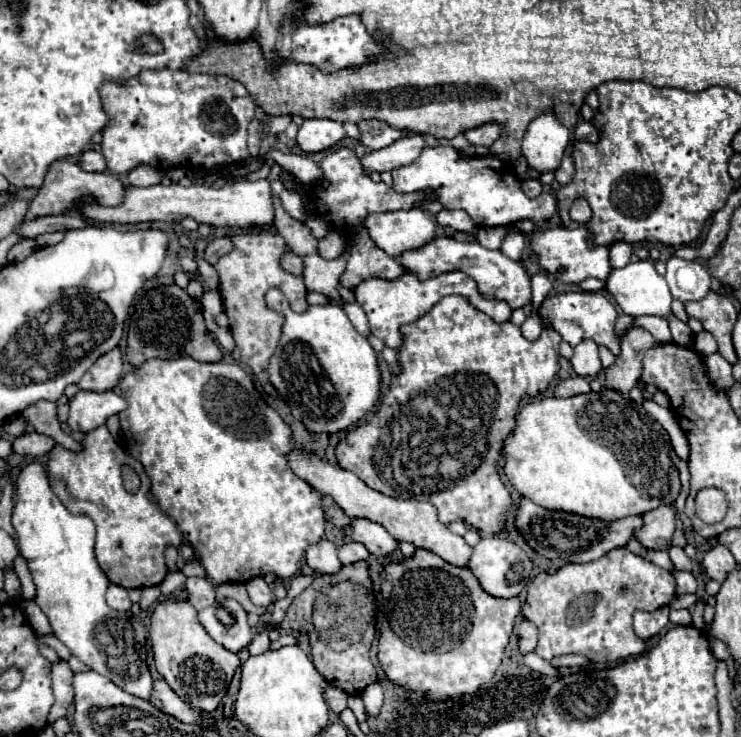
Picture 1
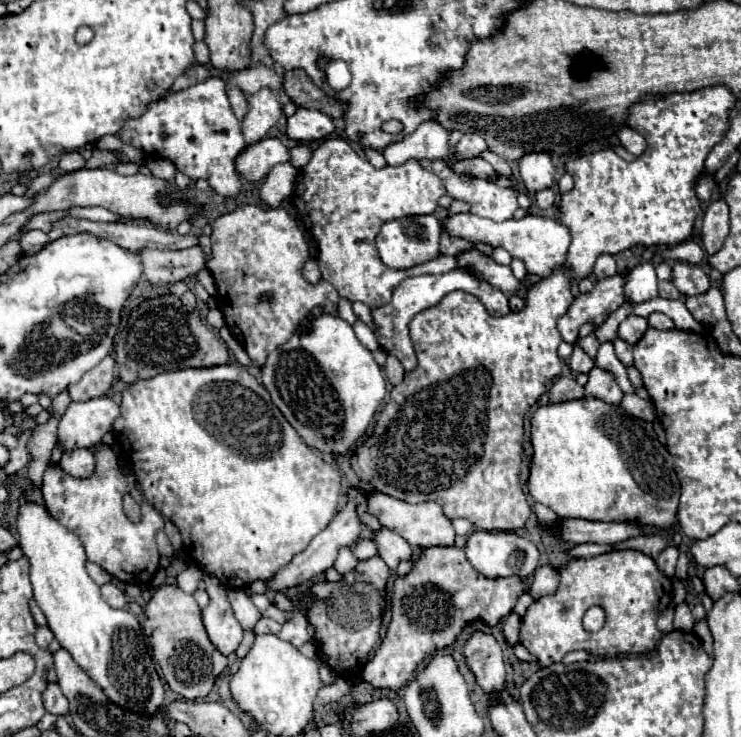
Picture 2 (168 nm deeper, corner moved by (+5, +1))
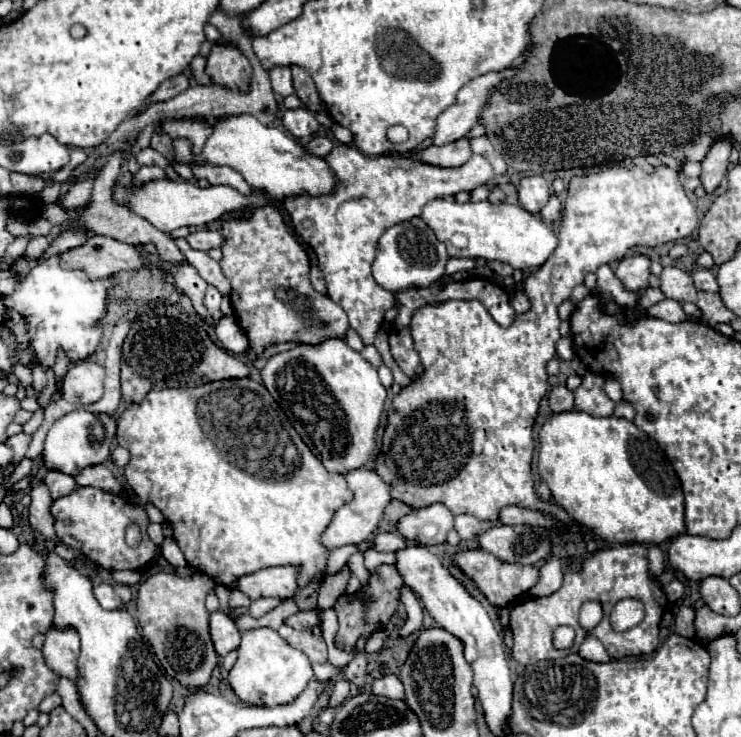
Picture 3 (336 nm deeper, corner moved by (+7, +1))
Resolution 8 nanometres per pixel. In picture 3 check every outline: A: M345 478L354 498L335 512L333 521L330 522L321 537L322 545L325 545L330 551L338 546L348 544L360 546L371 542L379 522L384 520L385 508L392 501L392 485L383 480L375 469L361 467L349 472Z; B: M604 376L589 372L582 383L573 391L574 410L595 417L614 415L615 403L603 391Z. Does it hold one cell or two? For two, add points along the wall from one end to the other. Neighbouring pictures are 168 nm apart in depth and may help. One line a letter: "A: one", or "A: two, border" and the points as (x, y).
A: one
B: one

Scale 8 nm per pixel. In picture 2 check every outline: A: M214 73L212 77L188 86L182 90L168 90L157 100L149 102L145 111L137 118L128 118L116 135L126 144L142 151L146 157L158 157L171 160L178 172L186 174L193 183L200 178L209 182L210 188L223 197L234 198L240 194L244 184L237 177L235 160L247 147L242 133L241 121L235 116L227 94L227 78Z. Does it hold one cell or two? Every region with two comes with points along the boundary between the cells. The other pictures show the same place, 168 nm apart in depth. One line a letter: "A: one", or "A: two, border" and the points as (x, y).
A: one

